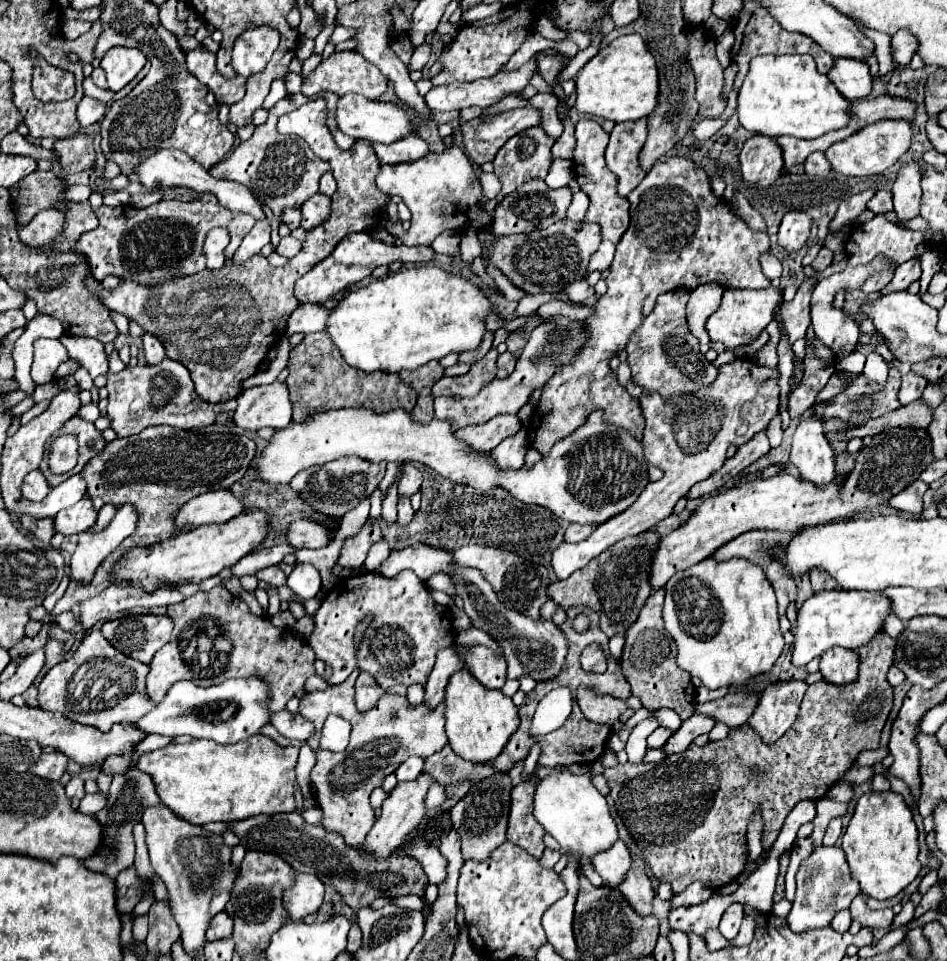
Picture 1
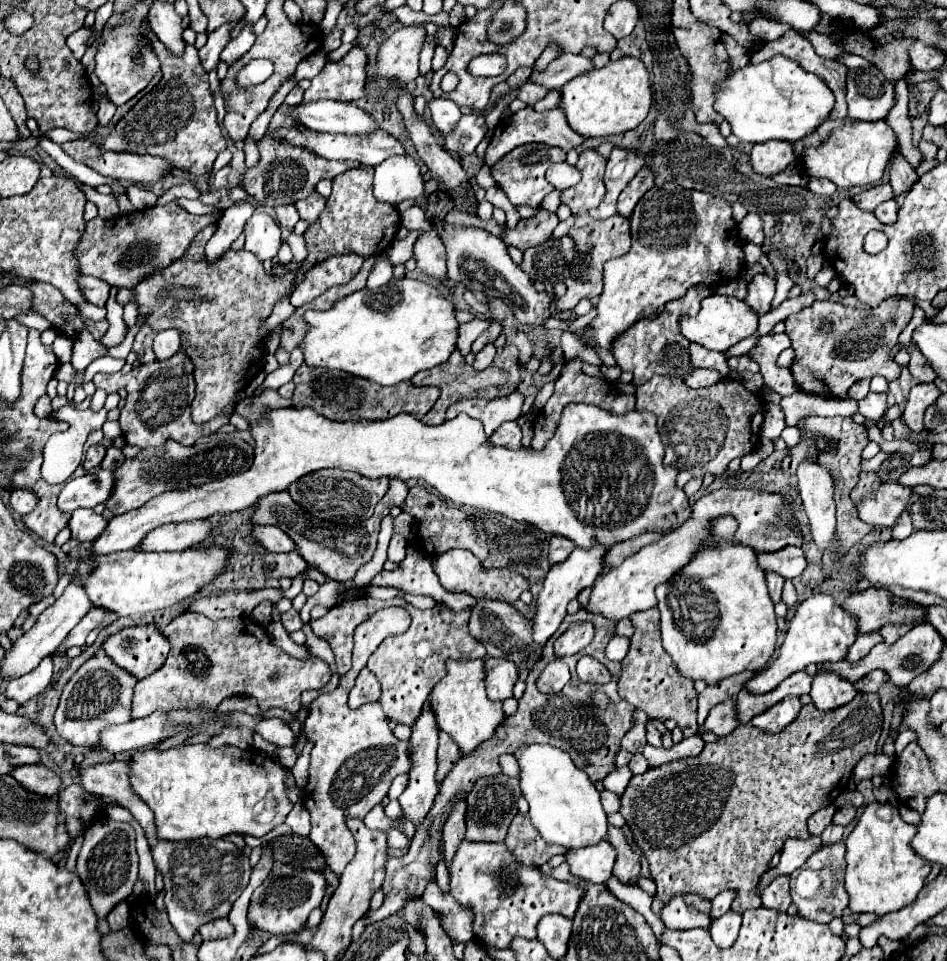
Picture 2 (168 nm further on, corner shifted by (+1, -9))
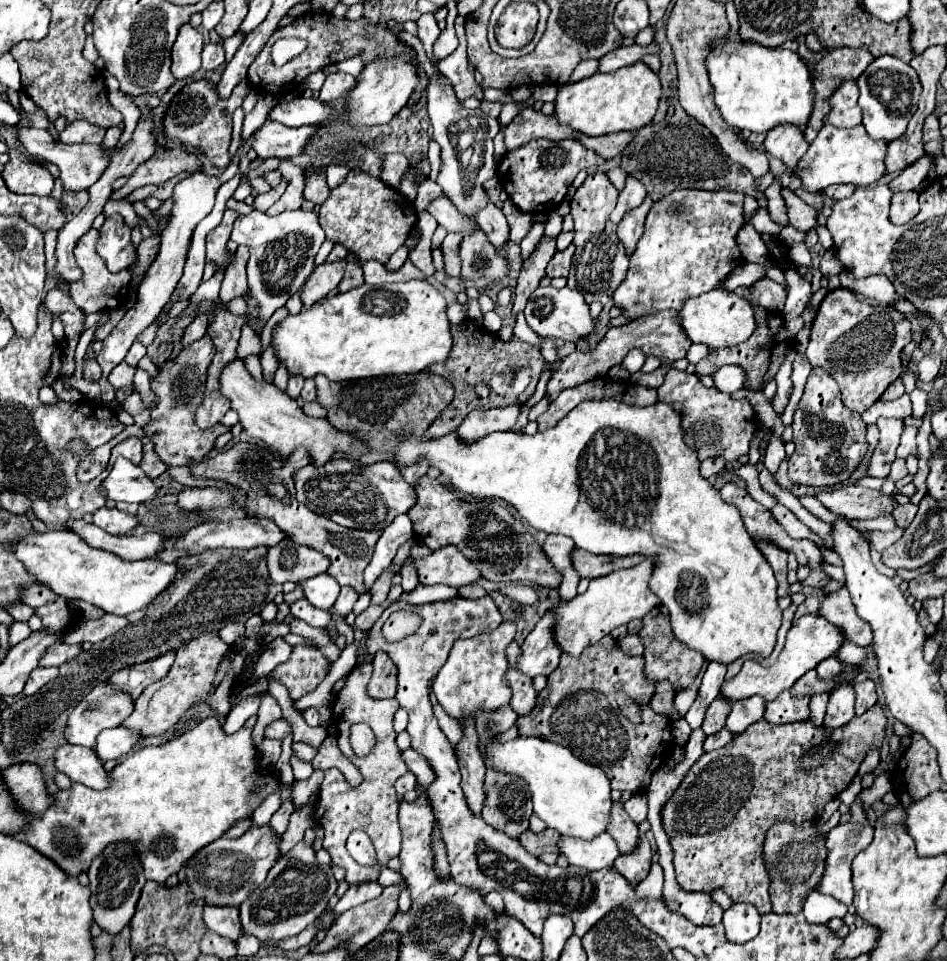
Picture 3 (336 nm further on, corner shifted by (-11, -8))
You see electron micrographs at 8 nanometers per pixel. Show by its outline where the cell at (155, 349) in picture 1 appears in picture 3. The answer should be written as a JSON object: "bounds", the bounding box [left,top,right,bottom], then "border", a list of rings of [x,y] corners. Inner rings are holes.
{"bounds":[182,314,208,346],"border":[[[200,314],[196,316],[196,320],[186,328],[184,332],[184,338],[182,338],[182,346],[190,346],[192,342],[196,342],[198,338],[202,338],[206,334],[206,328],[208,328],[208,316],[206,314]]]}

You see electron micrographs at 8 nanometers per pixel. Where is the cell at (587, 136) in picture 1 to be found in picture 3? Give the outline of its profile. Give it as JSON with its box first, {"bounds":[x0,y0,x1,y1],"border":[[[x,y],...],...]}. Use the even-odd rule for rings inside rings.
{"bounds":[568,174,628,304],"border":[[[594,174],[588,176],[584,186],[576,190],[572,198],[572,218],[574,218],[574,258],[572,258],[572,270],[568,274],[568,288],[576,288],[582,292],[584,300],[588,304],[592,302],[610,302],[616,286],[624,280],[624,274],[628,272],[628,258],[624,254],[624,246],[616,236],[616,224],[610,222],[610,212],[616,206],[618,190],[612,186],[606,174]]]}

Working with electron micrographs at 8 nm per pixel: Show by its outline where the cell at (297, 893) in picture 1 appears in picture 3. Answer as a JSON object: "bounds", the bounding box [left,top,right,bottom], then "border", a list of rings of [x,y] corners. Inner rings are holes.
{"bounds":[240,840,338,944],"border":[[[304,840],[298,842],[292,850],[278,858],[268,878],[240,904],[240,924],[244,936],[254,936],[260,942],[276,944],[284,938],[300,934],[322,914],[330,896],[336,892],[336,886],[338,882],[332,874],[332,868],[316,860],[312,844]]]}

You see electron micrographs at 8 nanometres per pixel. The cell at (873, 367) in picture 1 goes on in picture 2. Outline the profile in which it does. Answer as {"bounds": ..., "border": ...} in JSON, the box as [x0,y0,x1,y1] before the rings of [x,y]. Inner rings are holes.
{"bounds":[858,393,886,421],"border":[[[868,393],[864,399],[858,401],[858,407],[860,407],[860,413],[866,417],[866,419],[872,419],[872,421],[878,421],[884,411],[886,411],[886,393]]]}

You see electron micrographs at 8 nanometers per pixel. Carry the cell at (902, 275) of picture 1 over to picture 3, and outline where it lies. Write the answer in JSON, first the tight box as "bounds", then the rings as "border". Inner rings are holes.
{"bounds":[806,288,912,414],"border":[[[846,288],[828,292],[816,312],[806,356],[812,366],[828,370],[840,384],[846,408],[858,414],[870,408],[902,372],[900,352],[912,340],[912,330],[906,318],[894,316],[898,312],[892,306],[870,306]]]}

